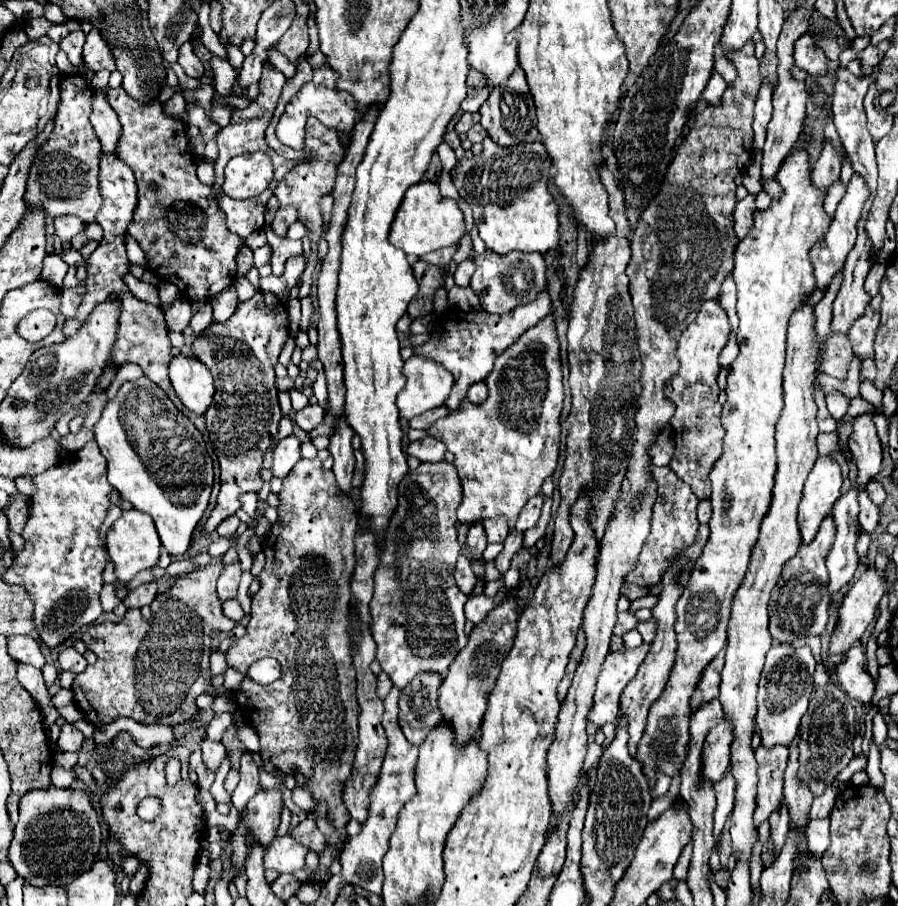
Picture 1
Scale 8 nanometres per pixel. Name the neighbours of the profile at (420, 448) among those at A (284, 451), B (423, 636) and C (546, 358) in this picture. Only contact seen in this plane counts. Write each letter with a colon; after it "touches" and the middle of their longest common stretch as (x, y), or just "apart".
A: apart
B: touches (432, 462)
C: touches (440, 440)

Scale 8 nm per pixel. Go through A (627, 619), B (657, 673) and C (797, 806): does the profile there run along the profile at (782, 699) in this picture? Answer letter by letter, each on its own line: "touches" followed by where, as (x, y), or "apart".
A: apart
B: apart
C: touches (794, 739)

